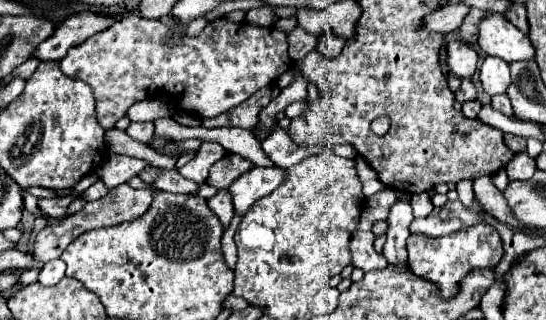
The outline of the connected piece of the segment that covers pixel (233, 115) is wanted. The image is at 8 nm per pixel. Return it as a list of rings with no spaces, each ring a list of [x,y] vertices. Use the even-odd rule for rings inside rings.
[[[277,85],[259,89],[255,95],[251,95],[247,101],[243,101],[235,109],[227,111],[227,113],[221,113],[219,117],[213,117],[213,119],[201,119],[201,125],[203,127],[231,127],[235,123],[257,123],[259,111],[269,101],[273,101],[277,95],[279,95],[279,87]]]

